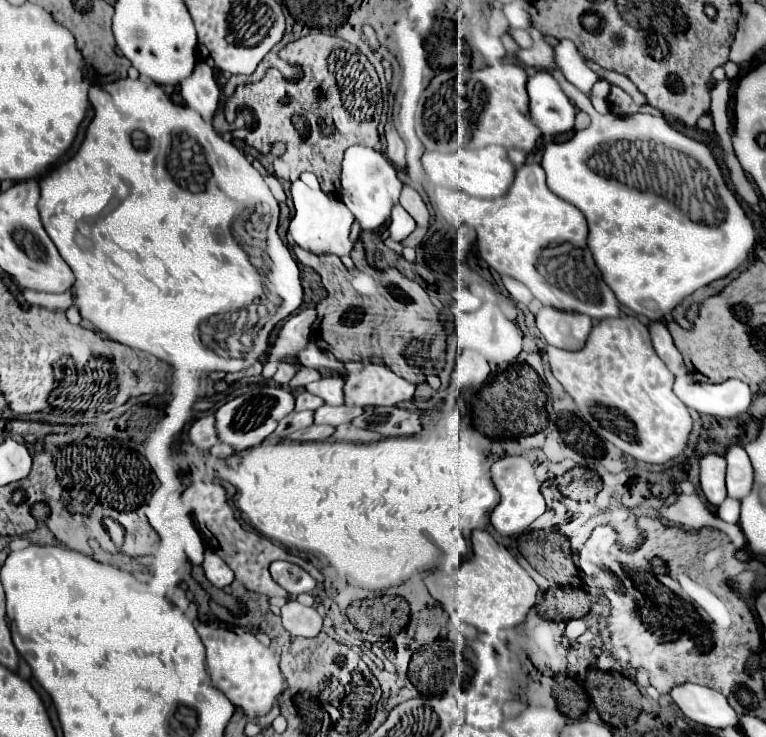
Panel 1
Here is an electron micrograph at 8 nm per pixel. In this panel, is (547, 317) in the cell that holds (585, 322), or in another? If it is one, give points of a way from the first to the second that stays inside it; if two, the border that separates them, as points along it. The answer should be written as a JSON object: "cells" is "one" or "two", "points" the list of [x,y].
{"cells":"one","points":[[566,319]]}

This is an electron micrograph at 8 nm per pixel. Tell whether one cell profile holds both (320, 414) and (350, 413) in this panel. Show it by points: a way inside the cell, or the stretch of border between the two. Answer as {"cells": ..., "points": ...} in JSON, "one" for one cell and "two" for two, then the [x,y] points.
{"cells":"one","points":[[335,412]]}

